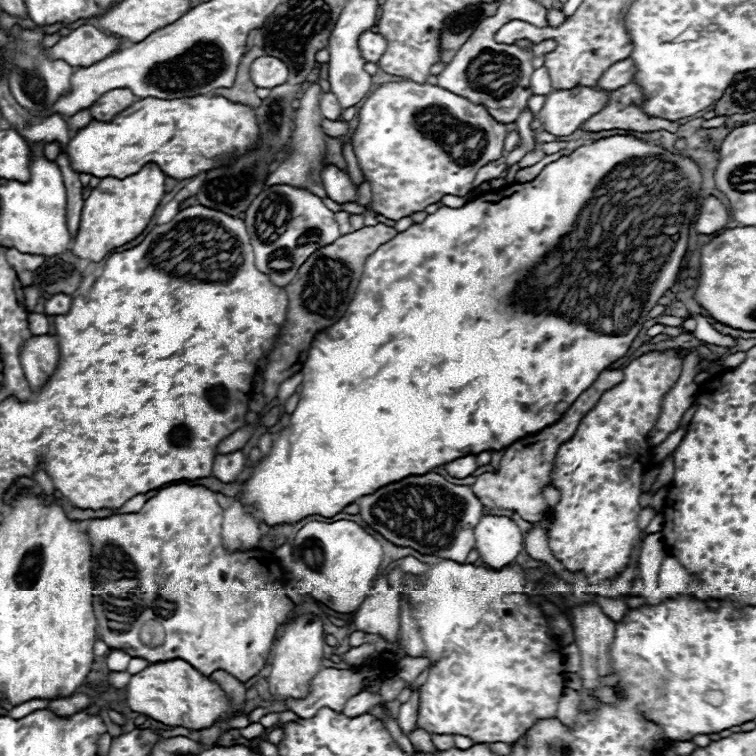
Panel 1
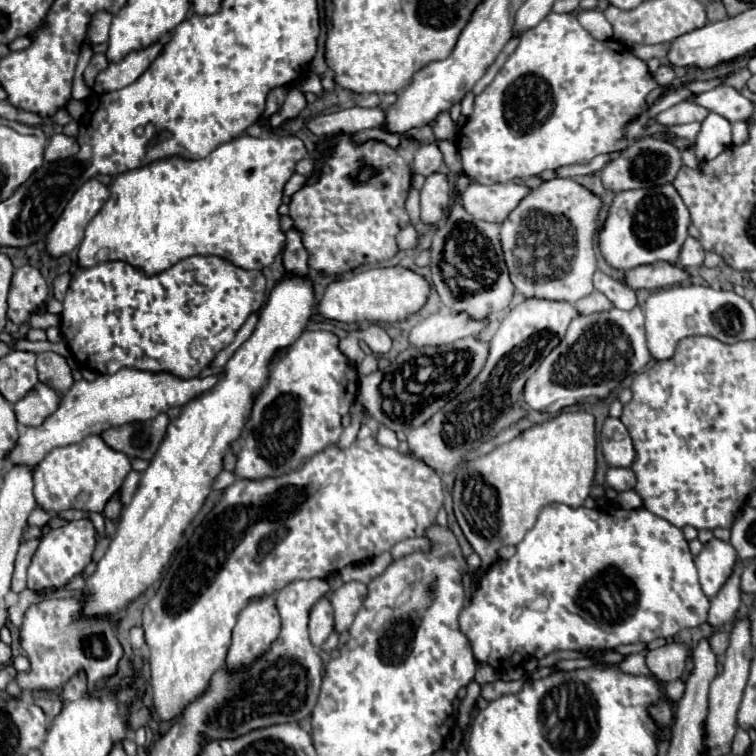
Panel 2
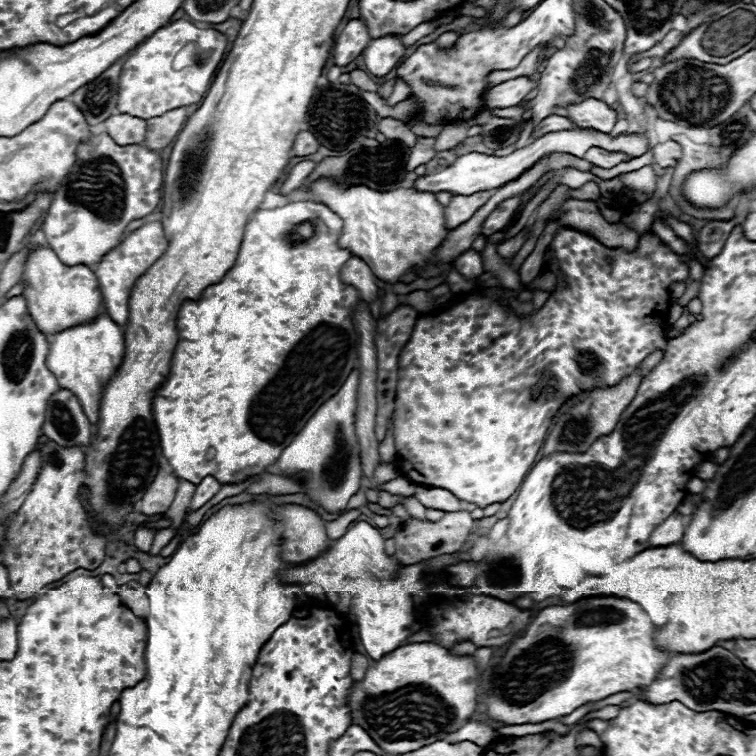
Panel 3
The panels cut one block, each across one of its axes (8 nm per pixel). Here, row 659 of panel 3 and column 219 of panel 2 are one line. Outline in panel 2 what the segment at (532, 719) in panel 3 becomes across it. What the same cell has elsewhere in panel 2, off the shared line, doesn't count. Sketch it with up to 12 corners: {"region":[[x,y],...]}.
{"region":[[356,440],[236,480],[142,614],[158,720],[236,616],[422,536],[440,476]]}

